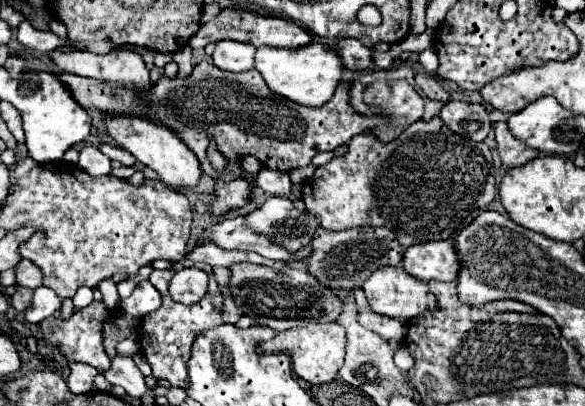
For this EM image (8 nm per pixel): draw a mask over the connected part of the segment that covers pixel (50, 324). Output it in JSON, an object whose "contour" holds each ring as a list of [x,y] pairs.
{"contour":[[[93,301],[89,307],[75,311],[75,315],[67,321],[61,321],[57,317],[45,319],[41,323],[43,335],[49,343],[59,343],[59,351],[61,355],[65,355],[69,361],[81,361],[87,363],[99,371],[109,369],[111,361],[103,351],[103,323],[111,319],[111,311],[105,307],[103,301]]]}

